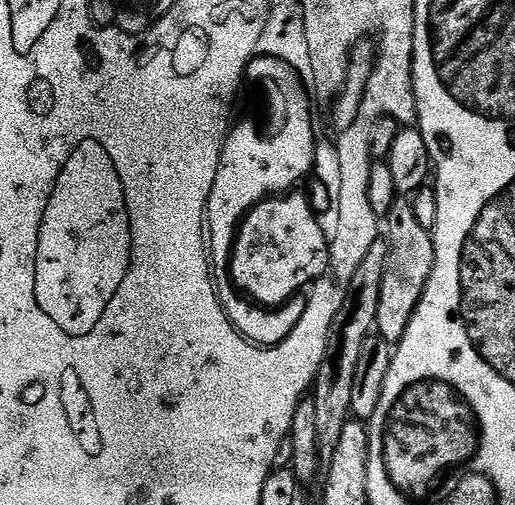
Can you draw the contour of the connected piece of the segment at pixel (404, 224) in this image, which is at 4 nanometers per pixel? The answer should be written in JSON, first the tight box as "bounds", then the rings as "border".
{"bounds":[376,205,434,345],"border":[[[395,205],[384,218],[386,262],[382,271],[381,296],[378,297],[376,331],[393,345],[400,342],[409,327],[421,295],[425,291],[434,263],[431,232],[422,228],[410,205]]]}

